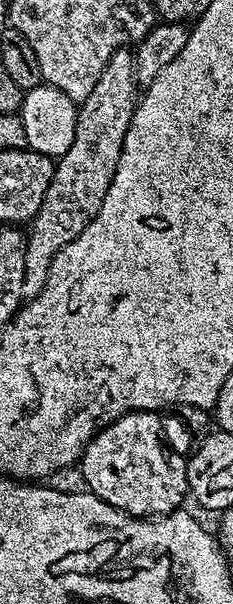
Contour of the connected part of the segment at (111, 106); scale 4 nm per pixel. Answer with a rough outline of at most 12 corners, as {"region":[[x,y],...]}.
{"region":[[129,47],[78,104],[28,225],[24,297],[96,218],[140,99]]}

